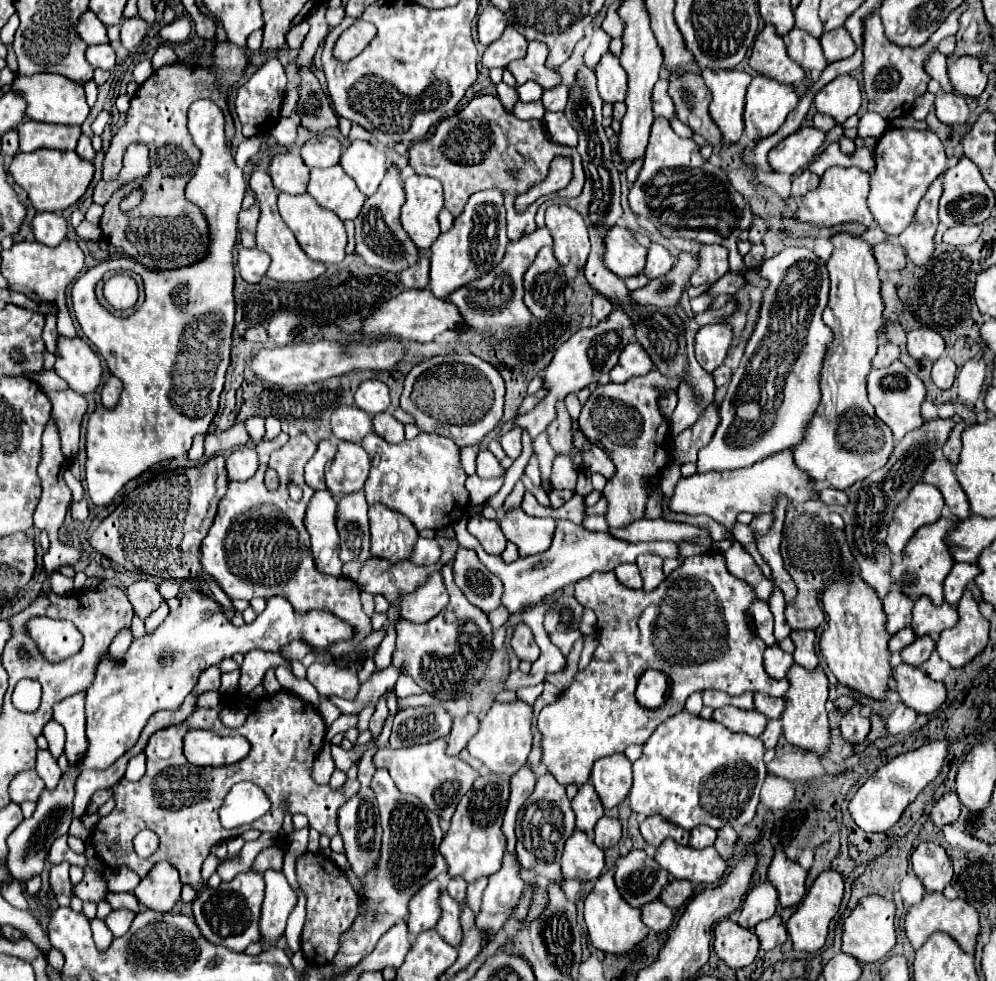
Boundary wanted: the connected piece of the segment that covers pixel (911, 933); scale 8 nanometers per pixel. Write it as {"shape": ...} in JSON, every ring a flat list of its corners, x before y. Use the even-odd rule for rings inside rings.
{"shape":[[926,892,924,898,910,906,906,916,904,916,904,930,906,930,906,936,912,944,914,950,918,950,924,940,932,934,932,932,946,932,950,934,964,952,968,954,974,954,974,948,976,948,976,938,978,938,978,932,980,932,980,924,978,924,978,912,964,900,956,898,956,900,946,900,940,892]]}

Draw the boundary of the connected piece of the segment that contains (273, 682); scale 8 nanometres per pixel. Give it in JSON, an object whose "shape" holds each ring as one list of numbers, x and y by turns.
{"shape":[[270,668,264,677,263,686,265,687,269,695,273,695,276,692,280,691,281,686,275,677,275,668]]}

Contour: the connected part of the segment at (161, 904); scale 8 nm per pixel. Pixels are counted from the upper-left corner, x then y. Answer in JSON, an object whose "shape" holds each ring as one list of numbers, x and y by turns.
{"shape":[[158,862,146,878,140,880,140,884,134,890,134,896,138,902,150,910,170,912,172,906,180,900,180,878,176,868,168,862]]}

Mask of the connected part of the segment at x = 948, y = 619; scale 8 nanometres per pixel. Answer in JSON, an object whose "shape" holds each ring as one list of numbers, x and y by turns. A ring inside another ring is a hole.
{"shape":[[926,596,918,598,912,610,912,630,916,636,924,636,924,634,940,634,946,628,952,628,958,622,958,612,948,606,934,606,930,604,930,600]]}

